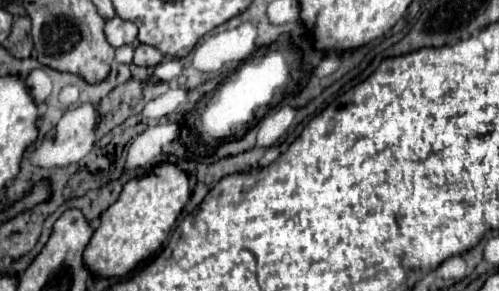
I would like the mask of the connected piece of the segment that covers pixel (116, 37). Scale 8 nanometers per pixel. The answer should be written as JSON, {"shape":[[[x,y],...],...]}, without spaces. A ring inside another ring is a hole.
{"shape":[[[118,16],[108,20],[106,26],[104,26],[104,32],[106,32],[106,40],[114,46],[114,48],[120,48],[124,44],[132,44],[136,34],[138,34],[138,28],[136,24],[132,22],[126,22],[126,20],[120,20]]]}

